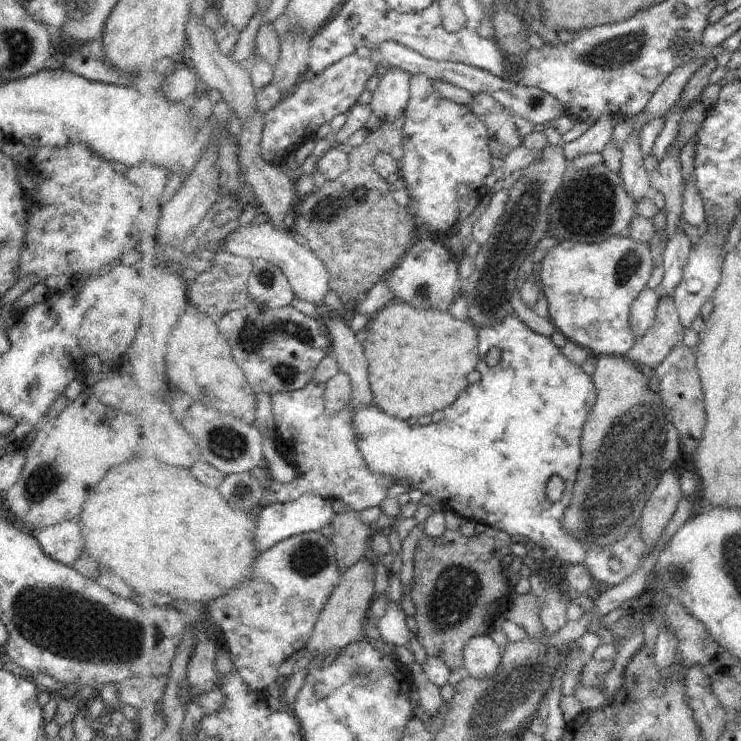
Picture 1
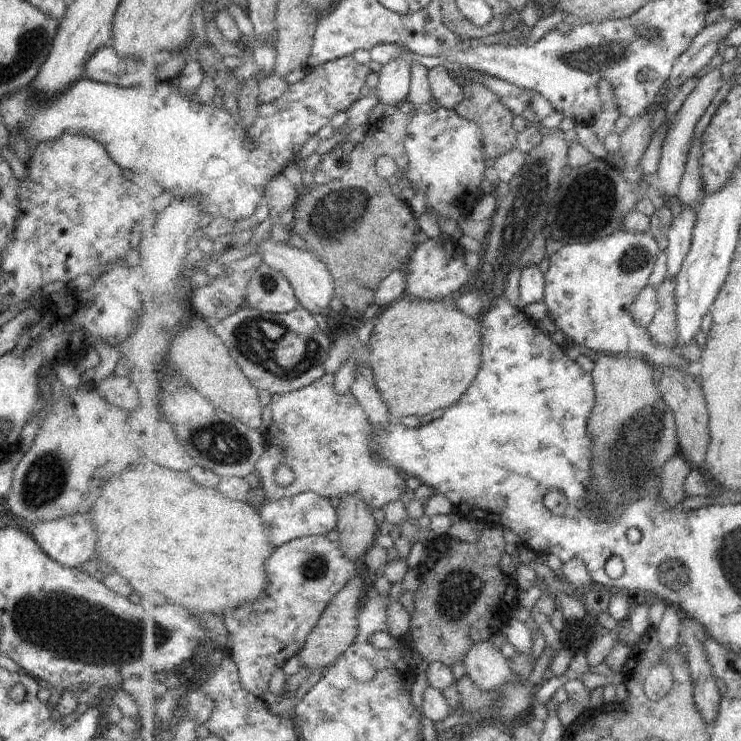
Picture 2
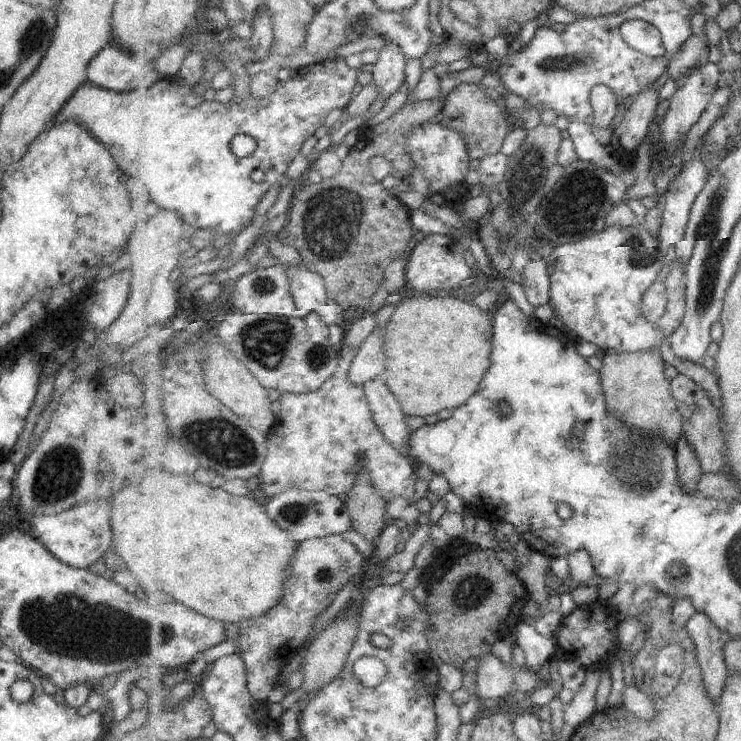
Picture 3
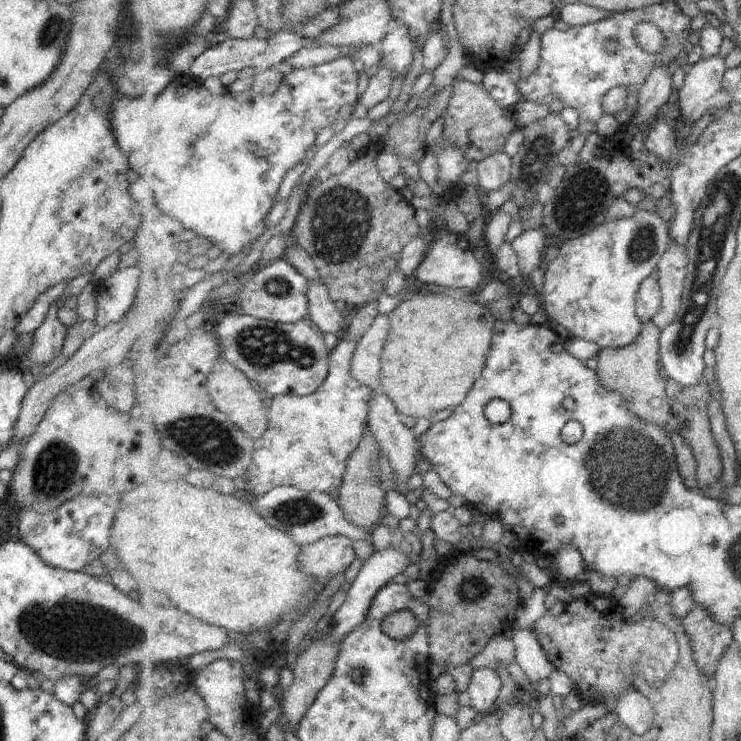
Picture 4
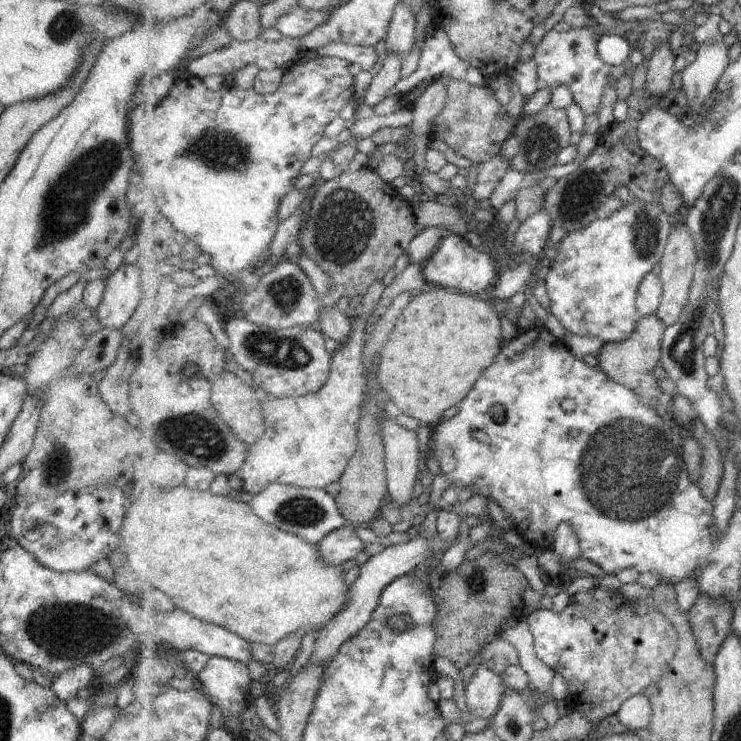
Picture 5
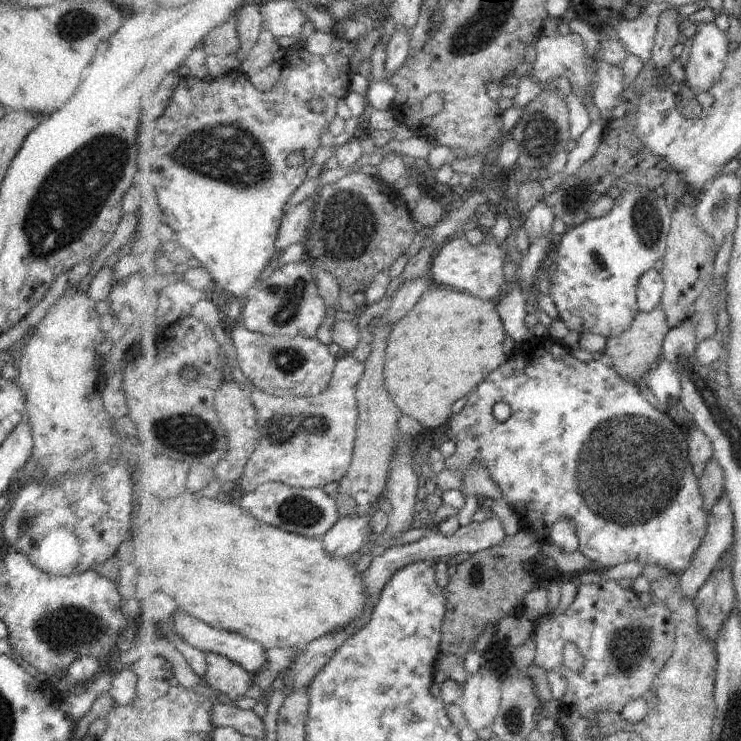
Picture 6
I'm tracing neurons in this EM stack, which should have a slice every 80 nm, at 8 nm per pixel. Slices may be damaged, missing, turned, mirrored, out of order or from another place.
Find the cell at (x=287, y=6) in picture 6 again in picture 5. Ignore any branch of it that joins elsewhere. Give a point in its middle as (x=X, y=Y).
(x=299, y=23)

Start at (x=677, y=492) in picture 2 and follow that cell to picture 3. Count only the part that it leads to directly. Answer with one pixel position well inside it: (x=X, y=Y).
(x=688, y=463)

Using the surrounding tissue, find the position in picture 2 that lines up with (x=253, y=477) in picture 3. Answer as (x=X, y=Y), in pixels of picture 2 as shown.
(x=246, y=478)

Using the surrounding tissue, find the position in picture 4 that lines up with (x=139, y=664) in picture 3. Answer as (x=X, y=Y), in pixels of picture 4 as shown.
(x=132, y=665)

